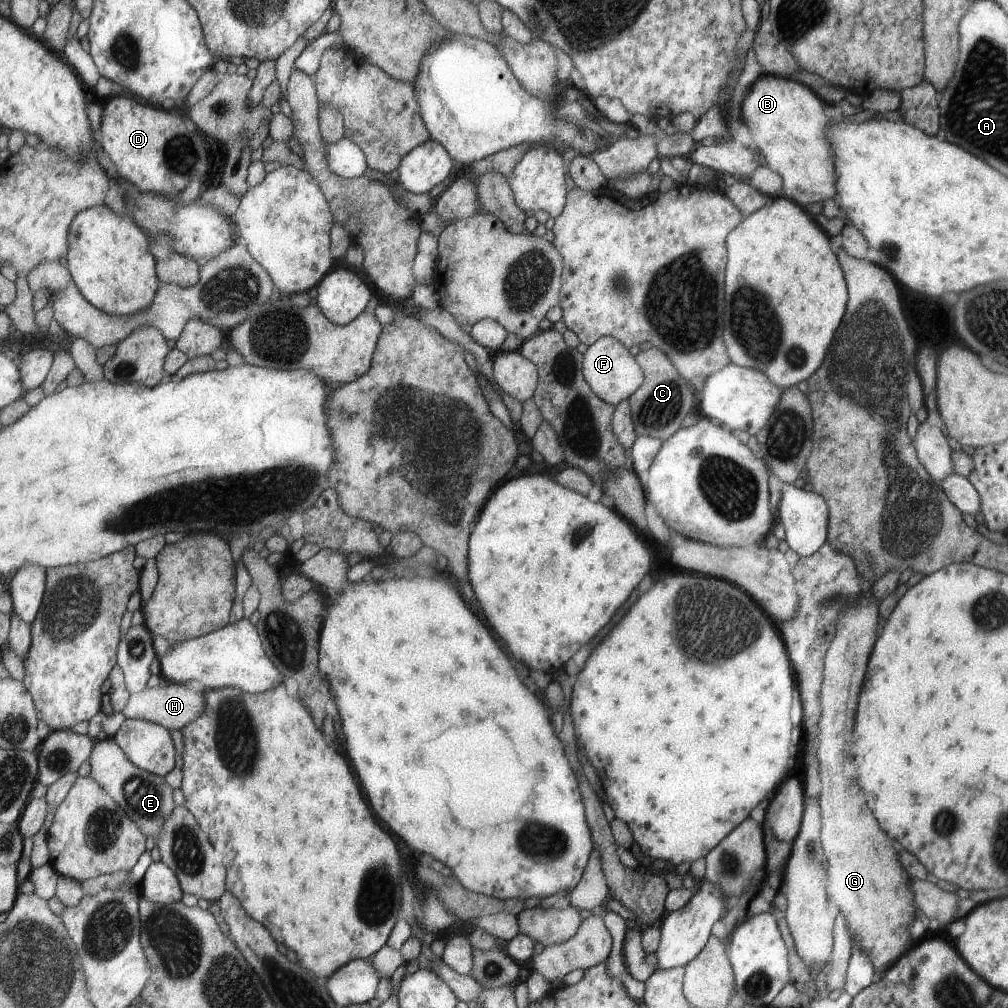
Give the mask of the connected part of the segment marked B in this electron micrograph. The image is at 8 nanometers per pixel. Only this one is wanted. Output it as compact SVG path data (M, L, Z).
M760 74L746 91L740 109L740 116L747 123L752 138L751 146L761 156L763 164L782 178L782 196L808 208L813 202L834 198L836 191L837 173L834 171L834 157L826 137L826 128L831 123L835 124L847 119L855 122L874 120L876 115L873 110L862 109L846 118L827 118L821 110L821 100L807 88L807 85L801 86L800 82L793 82L793 78L763 74Z

